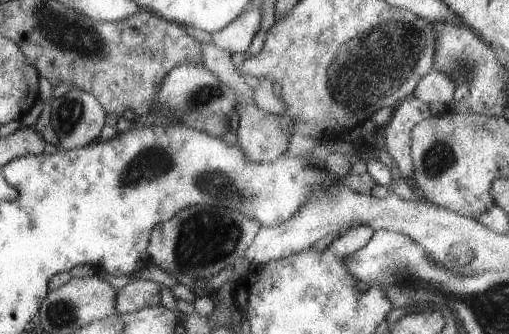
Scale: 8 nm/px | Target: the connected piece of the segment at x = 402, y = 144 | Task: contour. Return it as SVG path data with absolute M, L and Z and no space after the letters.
M408 97L393 111L392 118L384 129L384 147L386 160L398 167L406 180L413 177L413 163L411 159L410 141L412 129L430 117L429 106L416 97Z

